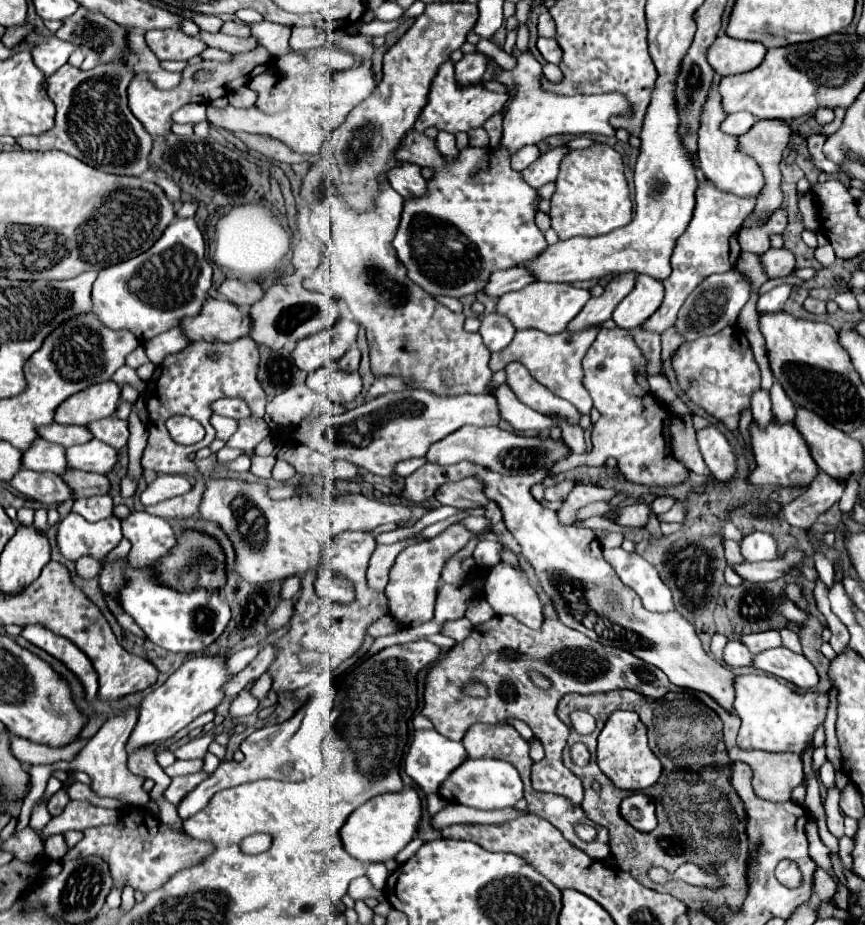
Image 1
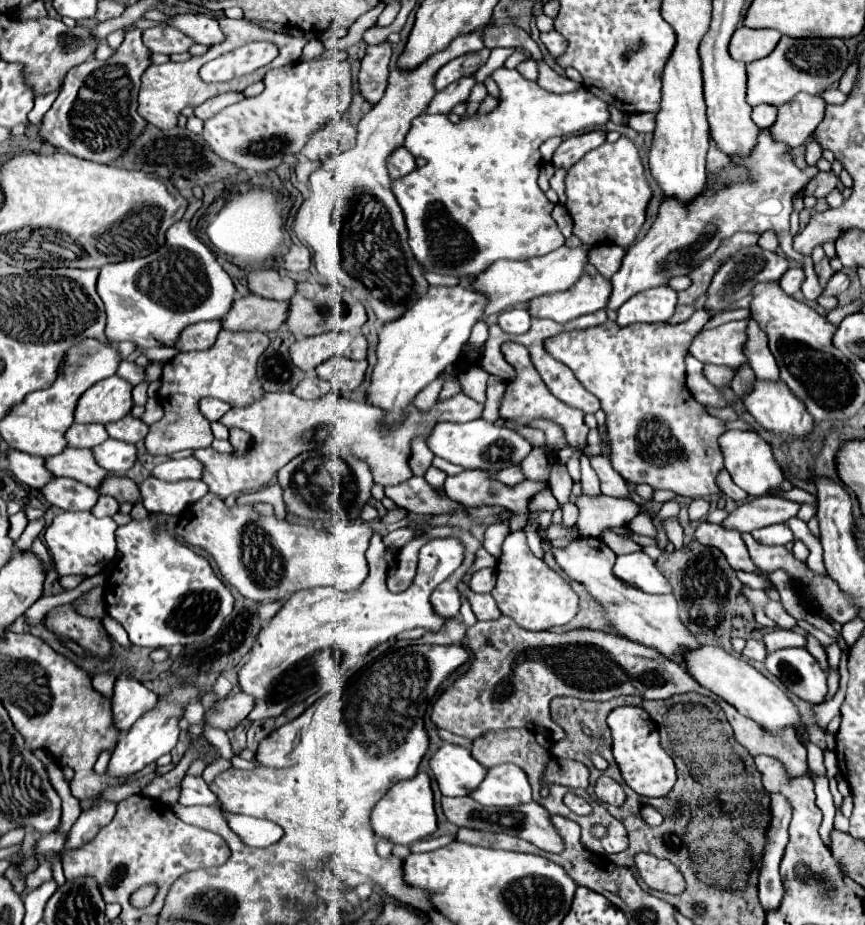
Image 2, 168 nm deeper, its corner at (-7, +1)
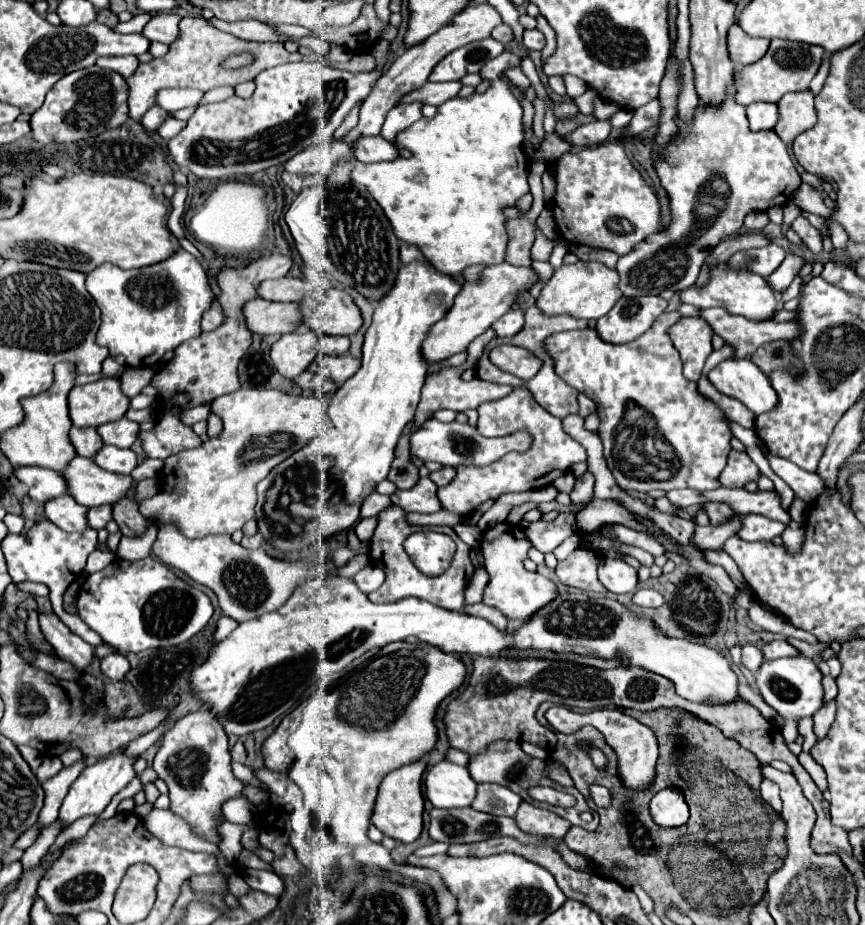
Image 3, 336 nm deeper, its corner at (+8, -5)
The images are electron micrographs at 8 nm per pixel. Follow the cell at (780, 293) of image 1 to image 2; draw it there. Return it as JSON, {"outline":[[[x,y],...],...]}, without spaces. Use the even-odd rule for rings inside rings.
{"outline":[[[791,266],[791,268],[783,274],[783,278],[779,280],[779,284],[781,284],[781,288],[783,288],[785,294],[793,296],[793,294],[797,294],[797,292],[801,290],[803,280],[805,280],[803,268],[801,268],[801,266]]]}

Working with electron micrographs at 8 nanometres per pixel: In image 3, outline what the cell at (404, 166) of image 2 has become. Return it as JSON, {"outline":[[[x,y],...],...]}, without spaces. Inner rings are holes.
{"outline":[[[368,136],[368,138],[358,138],[354,144],[356,158],[360,162],[388,162],[398,156],[398,150],[392,142],[384,140],[382,136]]]}

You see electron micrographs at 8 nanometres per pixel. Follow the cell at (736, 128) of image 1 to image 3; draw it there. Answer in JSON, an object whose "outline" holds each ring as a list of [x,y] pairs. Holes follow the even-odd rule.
{"outline":[[[754,102],[746,108],[752,130],[768,130],[778,122],[778,106],[772,102]]]}

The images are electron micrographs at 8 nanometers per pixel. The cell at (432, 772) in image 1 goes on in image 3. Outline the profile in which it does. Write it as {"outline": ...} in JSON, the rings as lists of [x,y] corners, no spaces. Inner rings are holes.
{"outline":[[[448,760],[432,766],[426,776],[426,796],[436,808],[466,808],[476,798],[476,788],[468,768]]]}

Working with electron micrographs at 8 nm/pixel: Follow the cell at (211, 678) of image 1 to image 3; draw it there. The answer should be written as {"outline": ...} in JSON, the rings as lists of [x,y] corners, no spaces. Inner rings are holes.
{"outline":[[[114,752],[112,756],[106,756],[102,760],[98,760],[96,764],[90,764],[84,768],[84,772],[76,778],[76,782],[70,786],[60,812],[58,812],[58,822],[62,826],[62,830],[66,830],[74,820],[82,818],[82,816],[98,816],[104,812],[104,808],[110,804],[110,800],[128,786],[128,782],[136,776],[134,768],[132,768],[130,758],[126,758],[124,752]]]}

